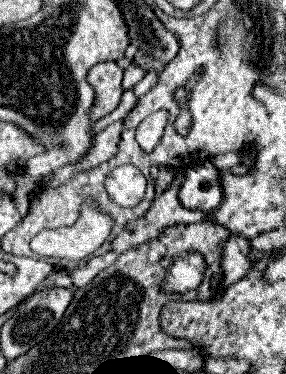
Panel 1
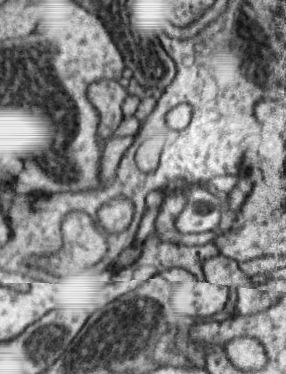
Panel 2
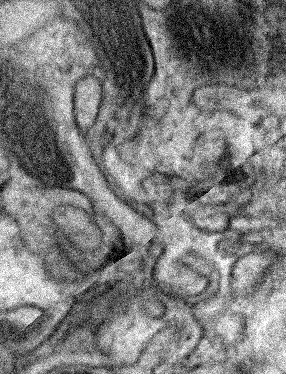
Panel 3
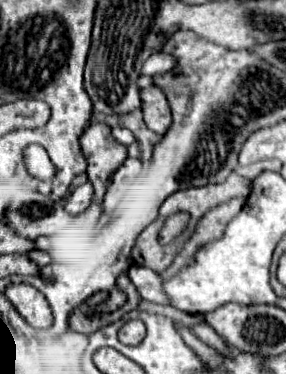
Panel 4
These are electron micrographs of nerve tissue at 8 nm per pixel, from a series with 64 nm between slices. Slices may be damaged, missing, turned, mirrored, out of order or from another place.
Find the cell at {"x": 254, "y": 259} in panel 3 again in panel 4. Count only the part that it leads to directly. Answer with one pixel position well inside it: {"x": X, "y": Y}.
{"x": 31, "y": 305}

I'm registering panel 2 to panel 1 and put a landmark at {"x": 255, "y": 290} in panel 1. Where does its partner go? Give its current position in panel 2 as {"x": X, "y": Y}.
{"x": 271, "y": 315}

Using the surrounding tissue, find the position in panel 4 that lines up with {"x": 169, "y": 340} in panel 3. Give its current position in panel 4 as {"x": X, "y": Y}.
{"x": 114, "y": 367}

